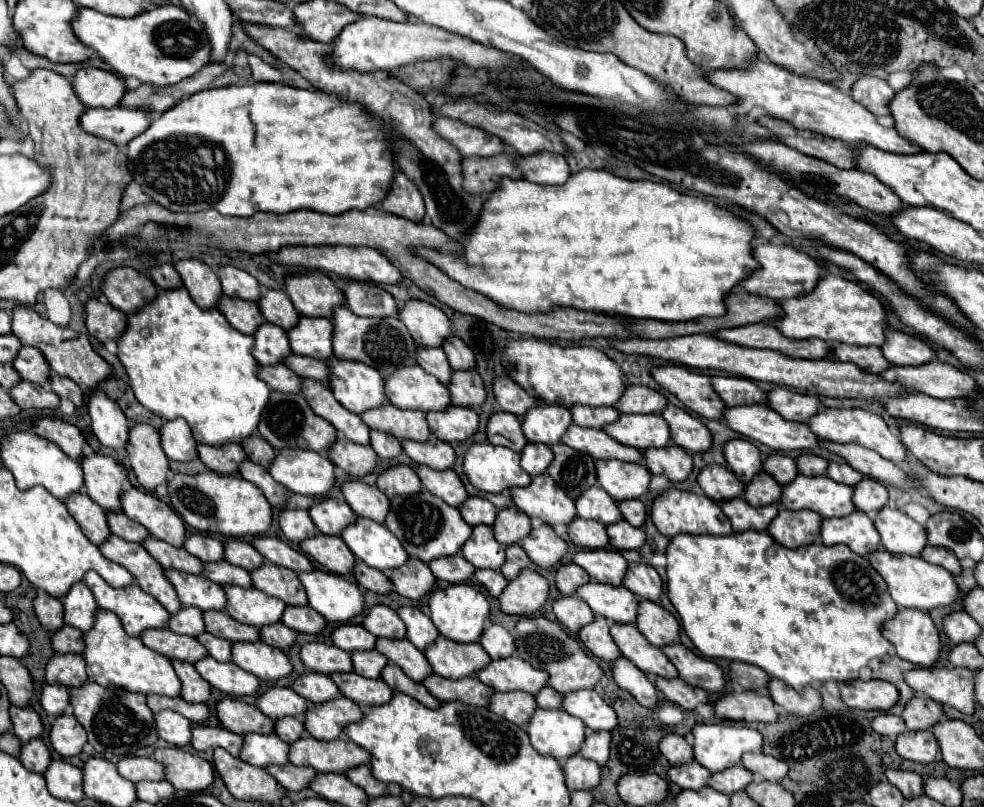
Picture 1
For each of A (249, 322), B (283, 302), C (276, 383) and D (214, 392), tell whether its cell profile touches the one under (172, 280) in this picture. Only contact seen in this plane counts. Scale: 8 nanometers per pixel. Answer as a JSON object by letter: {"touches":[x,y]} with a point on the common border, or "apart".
{"A":"apart","B":"apart","C":"apart","D":{"touches":[170,289]}}

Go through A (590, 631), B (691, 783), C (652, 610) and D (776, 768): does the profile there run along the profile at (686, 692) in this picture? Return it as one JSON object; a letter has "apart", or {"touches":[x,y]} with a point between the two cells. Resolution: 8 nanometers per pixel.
{"A":"apart","B":"apart","C":"apart","D":"apart"}

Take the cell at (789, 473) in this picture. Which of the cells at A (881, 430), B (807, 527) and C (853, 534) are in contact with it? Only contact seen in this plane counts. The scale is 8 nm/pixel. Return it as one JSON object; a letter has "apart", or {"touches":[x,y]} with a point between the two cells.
{"A":"apart","B":"apart","C":"apart"}

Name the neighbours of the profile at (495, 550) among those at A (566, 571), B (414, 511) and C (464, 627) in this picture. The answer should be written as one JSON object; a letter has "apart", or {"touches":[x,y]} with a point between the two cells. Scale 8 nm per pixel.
{"A":"apart","B":{"touches":[467,540]},"C":"apart"}

